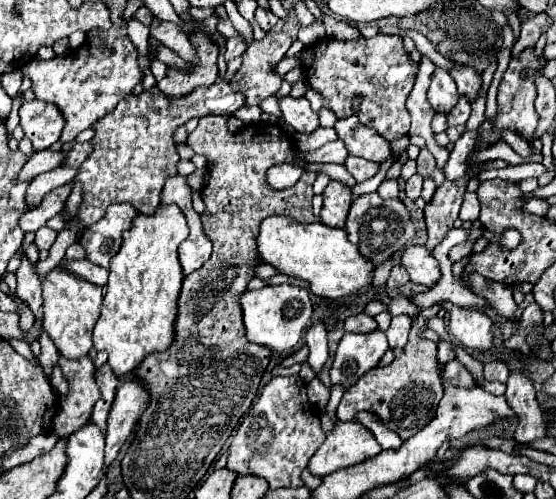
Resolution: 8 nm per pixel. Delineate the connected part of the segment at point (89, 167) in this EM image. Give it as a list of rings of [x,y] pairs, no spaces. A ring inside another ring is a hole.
[[[226,81],[214,83],[210,87],[198,87],[190,95],[178,99],[168,99],[158,87],[142,91],[140,95],[130,93],[122,99],[114,111],[98,119],[92,129],[92,153],[80,165],[76,177],[68,183],[74,187],[82,183],[82,203],[76,215],[70,215],[66,209],[60,211],[66,223],[72,219],[78,221],[82,229],[100,221],[112,203],[130,203],[138,213],[150,215],[160,205],[160,193],[166,179],[176,175],[176,165],[180,161],[178,149],[174,143],[174,131],[190,119],[204,115],[232,115],[244,105],[244,95],[234,91]]]

